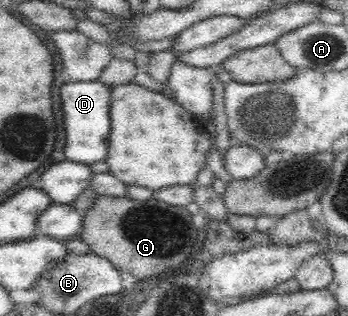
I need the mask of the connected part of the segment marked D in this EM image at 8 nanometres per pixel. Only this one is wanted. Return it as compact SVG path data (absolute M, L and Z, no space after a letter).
M73 81L61 86L61 110L65 127L65 159L90 165L106 158L110 134L110 91L99 81Z

